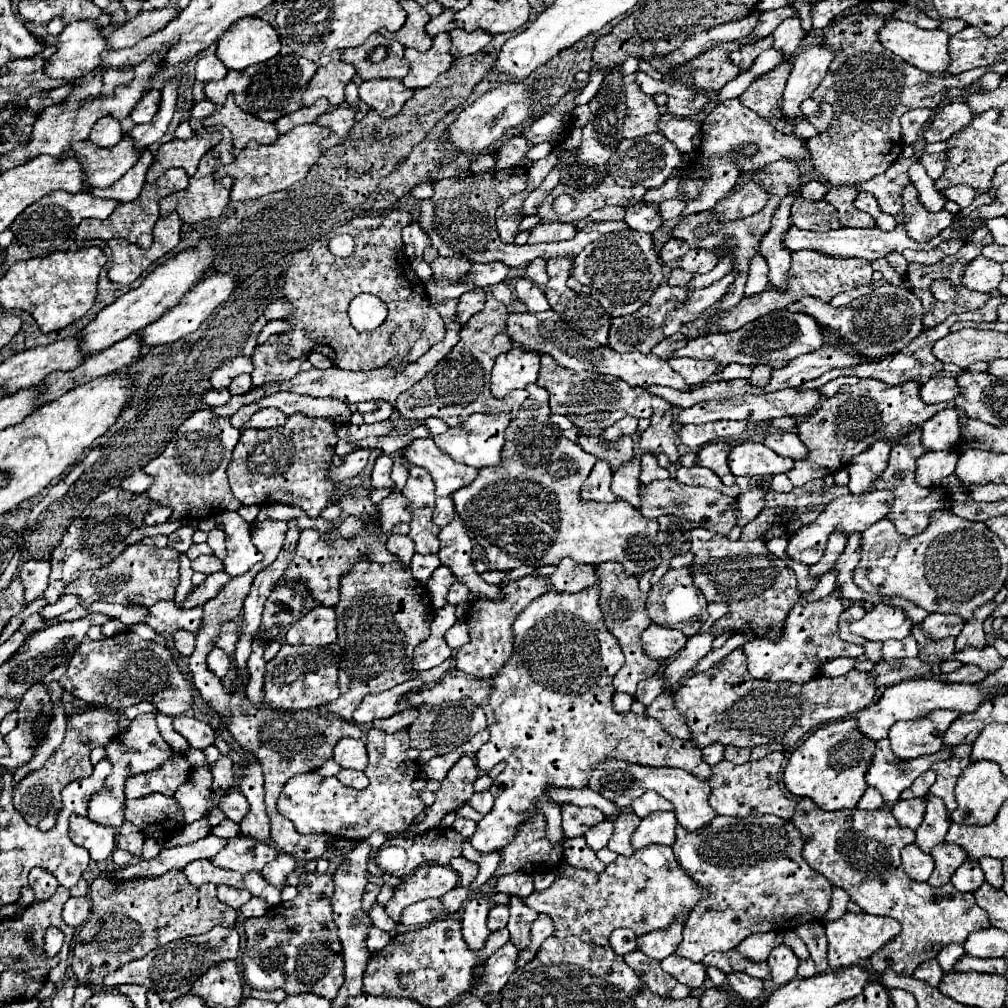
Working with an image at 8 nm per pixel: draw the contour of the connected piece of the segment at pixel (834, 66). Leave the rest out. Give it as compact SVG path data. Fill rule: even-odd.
M856 12L832 26L822 46L834 52L834 60L824 76L824 82L814 90L816 102L828 102L834 110L834 120L828 130L806 142L814 170L830 186L852 186L882 174L902 154L900 116L914 108L936 108L946 92L968 88L990 68L966 70L956 76L934 76L904 62L896 54L882 48L878 28L884 26L884 16L872 12Z

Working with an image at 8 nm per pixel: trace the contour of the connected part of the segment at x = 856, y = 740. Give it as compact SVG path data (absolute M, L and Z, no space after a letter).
M856 720L830 722L820 726L802 746L798 746L784 770L784 786L800 798L810 798L822 810L856 808L864 790L868 788L864 776L874 756L874 740L856 732Z

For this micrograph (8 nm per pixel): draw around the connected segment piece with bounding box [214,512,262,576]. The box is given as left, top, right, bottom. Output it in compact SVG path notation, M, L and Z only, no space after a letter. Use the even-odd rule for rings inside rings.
M220 512L218 516L214 516L214 520L224 524L228 552L228 556L224 558L224 570L228 576L242 576L262 560L260 552L250 540L250 524L244 522L238 512Z

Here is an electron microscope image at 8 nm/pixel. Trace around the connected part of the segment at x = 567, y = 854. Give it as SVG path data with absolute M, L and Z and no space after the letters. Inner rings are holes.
M568 838L564 842L564 860L570 866L576 868L584 868L584 870L594 870L594 872L602 872L606 866L596 858L596 852L592 848L588 848L584 838Z

